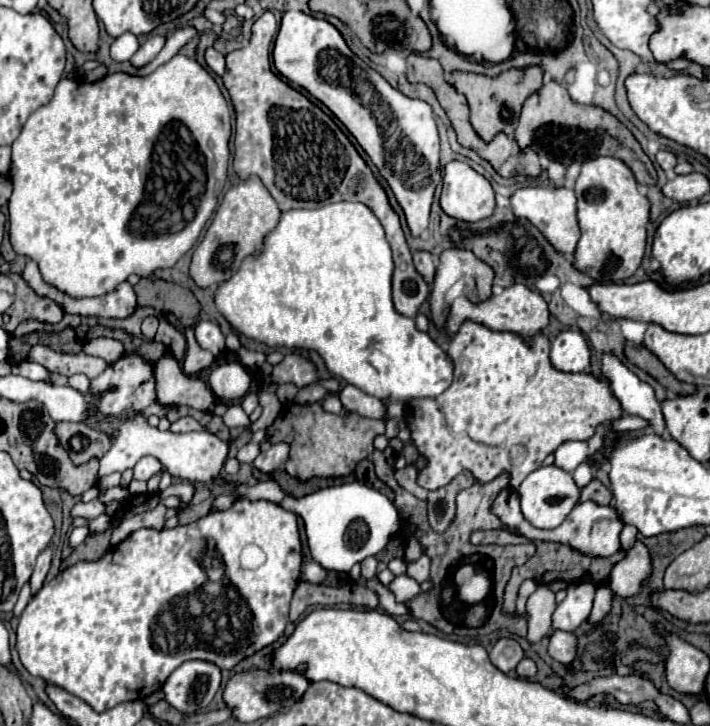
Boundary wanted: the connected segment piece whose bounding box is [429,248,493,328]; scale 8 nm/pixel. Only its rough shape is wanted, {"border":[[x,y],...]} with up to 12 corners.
{"border":[[449,248],[439,254],[431,286],[431,318],[445,326],[445,294],[459,278],[473,278],[477,294],[491,296],[493,270],[473,252]]}

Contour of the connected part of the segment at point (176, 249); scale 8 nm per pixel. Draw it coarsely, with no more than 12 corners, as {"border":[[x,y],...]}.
{"border":[[175,54],[63,78],[13,142],[9,238],[73,298],[171,268],[231,114]]}

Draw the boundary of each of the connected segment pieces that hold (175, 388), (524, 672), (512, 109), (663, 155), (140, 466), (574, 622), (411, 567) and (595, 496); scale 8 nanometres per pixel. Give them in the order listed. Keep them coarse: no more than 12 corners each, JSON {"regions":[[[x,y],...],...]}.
{"regions":[[[173,356],[155,364],[157,400],[211,412],[213,392]],[[523,658],[517,666],[521,678],[531,678],[537,672],[535,662]],[[541,66],[497,78],[451,72],[485,142],[513,138],[521,106],[541,88]],[[657,152],[657,164],[669,178],[675,176],[673,168],[677,164],[671,152]],[[145,456],[135,464],[133,478],[149,480],[161,470],[161,462]],[[571,584],[553,628],[577,630],[591,614],[595,584]],[[429,558],[407,564],[407,576],[419,584],[429,578]],[[599,480],[581,490],[579,502],[591,500],[607,506],[613,498]]]}

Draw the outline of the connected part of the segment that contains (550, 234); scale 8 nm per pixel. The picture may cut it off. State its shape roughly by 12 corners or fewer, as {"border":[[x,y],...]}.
{"border":[[519,188],[511,210],[567,256],[579,240],[573,190]]}

